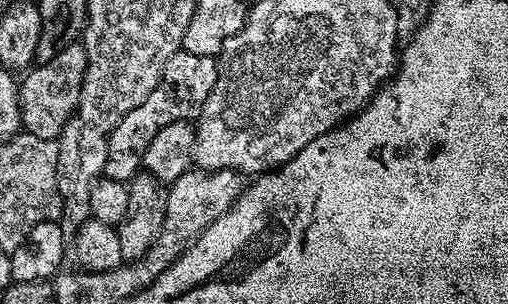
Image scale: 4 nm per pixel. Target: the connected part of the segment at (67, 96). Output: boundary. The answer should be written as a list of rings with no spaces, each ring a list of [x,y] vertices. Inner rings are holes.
[[[76,43],[57,51],[49,63],[38,63],[26,70],[19,81],[19,110],[22,128],[37,139],[58,139],[68,121],[76,116],[87,70],[87,53]]]

